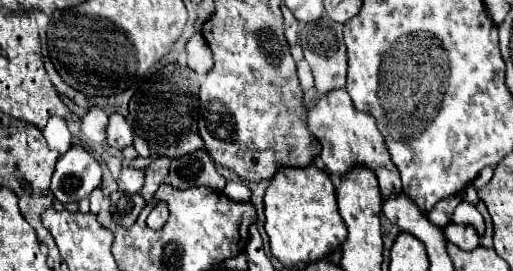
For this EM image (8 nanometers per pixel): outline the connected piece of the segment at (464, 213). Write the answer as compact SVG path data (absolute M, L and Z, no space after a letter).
M461 202L455 212L453 212L453 222L463 222L463 224L469 224L473 228L477 228L477 234L483 236L485 234L485 222L483 222L483 216L479 214L479 210L467 202Z

